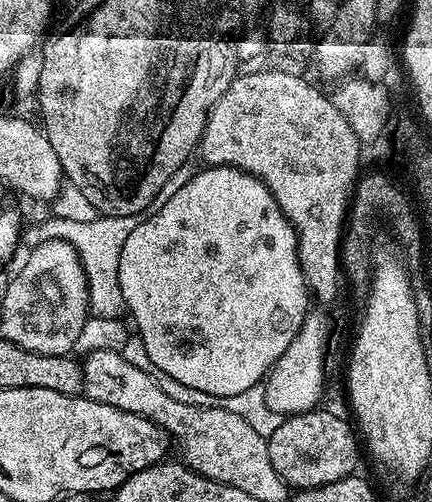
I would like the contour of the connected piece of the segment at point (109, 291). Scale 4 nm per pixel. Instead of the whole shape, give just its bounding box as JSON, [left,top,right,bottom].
[23,161,196,319]

